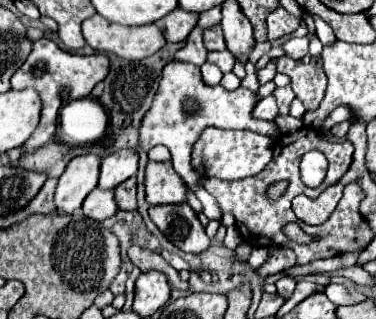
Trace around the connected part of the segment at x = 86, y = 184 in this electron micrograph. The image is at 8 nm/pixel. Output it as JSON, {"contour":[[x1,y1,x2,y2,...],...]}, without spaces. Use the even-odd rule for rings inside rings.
{"contour":[[94,153,74,157,68,163,68,169,62,173,54,193,54,205,58,213,72,215,82,207,86,195,98,185,98,167,100,157]]}

